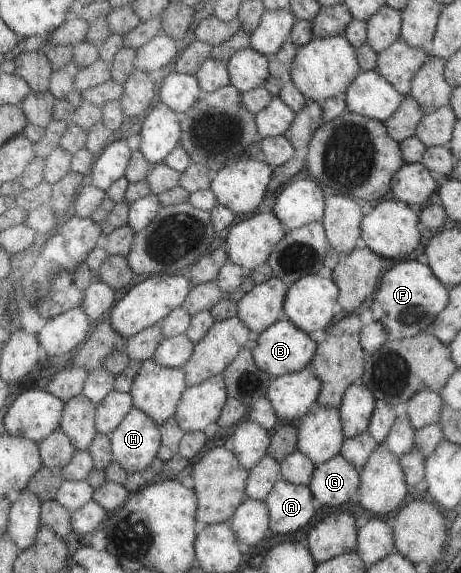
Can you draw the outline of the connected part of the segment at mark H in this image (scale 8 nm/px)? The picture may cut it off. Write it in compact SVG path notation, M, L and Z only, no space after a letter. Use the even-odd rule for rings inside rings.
M134 407L108 436L113 460L128 474L148 467L159 446L157 425Z

